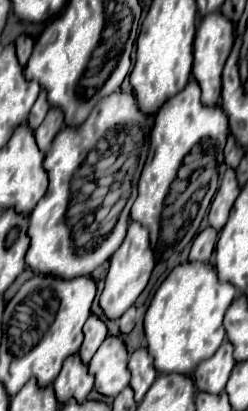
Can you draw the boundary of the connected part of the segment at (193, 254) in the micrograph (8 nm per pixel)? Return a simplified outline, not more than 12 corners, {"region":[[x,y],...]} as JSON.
{"region":[[208,227],[192,243],[190,261],[210,263],[218,231]]}

